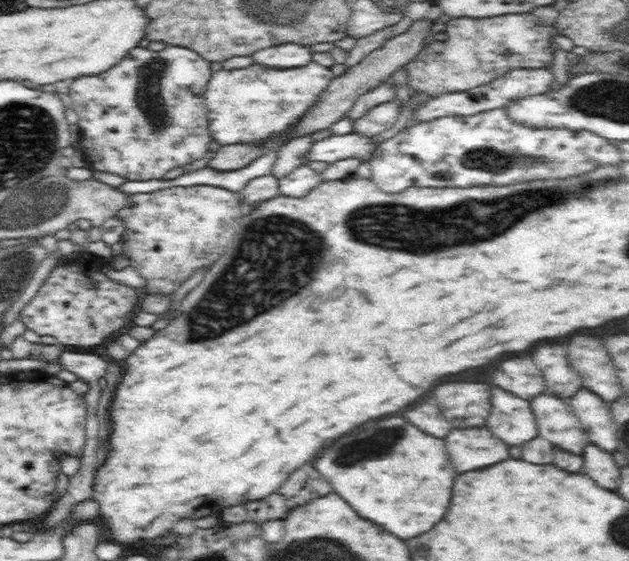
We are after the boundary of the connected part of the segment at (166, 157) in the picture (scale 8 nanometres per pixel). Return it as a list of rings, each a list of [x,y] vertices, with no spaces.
[[[144,44],[106,72],[71,79],[68,86],[72,100],[70,108],[80,119],[77,139],[82,139],[82,148],[90,166],[127,180],[158,180],[174,168],[182,168],[194,160],[204,160],[204,156],[212,152],[204,98],[212,74],[211,62],[194,49],[167,46],[154,52]]]

